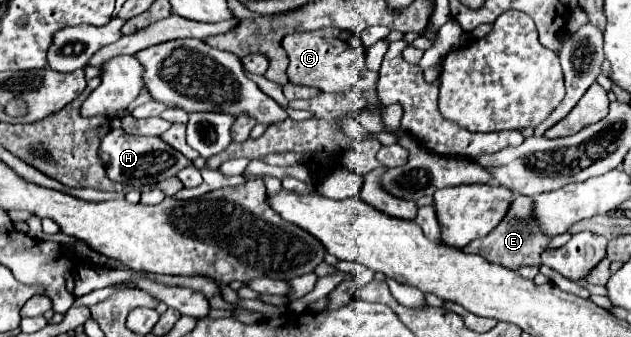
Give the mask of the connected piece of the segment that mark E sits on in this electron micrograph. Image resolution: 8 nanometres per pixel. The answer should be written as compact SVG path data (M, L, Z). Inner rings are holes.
M515 195L511 205L509 205L507 215L491 231L491 235L487 235L483 239L477 239L475 243L469 243L465 247L465 251L467 253L477 253L477 255L485 257L487 261L503 265L507 269L521 269L521 267L527 267L527 265L539 265L541 263L539 255L541 255L541 251L547 249L549 243L551 243L551 237L547 237L541 231L537 219L533 215L533 199L523 197L523 195Z

